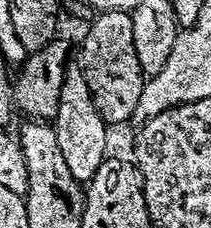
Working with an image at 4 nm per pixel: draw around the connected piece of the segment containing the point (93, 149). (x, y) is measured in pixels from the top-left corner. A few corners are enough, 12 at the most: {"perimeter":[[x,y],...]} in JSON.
{"perimeter":[[80,65],[65,68],[51,125],[75,180],[87,184],[107,157]]}

